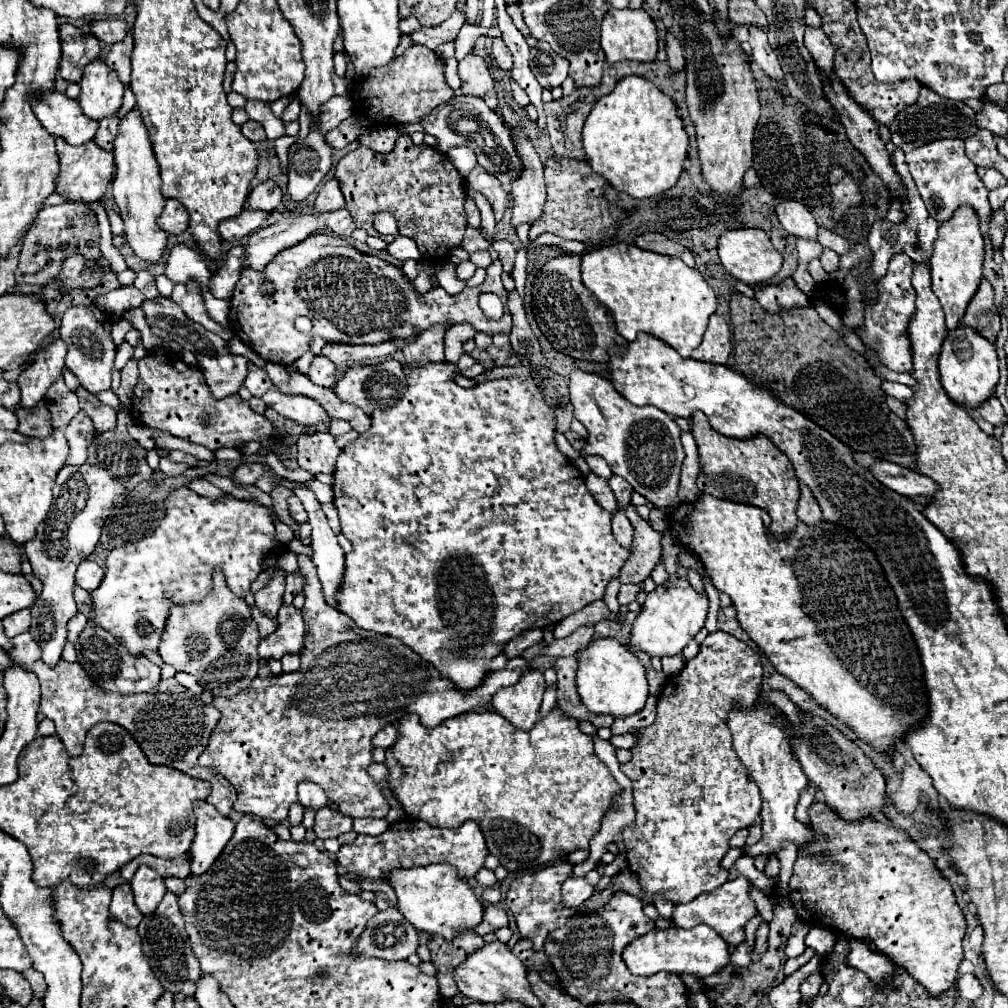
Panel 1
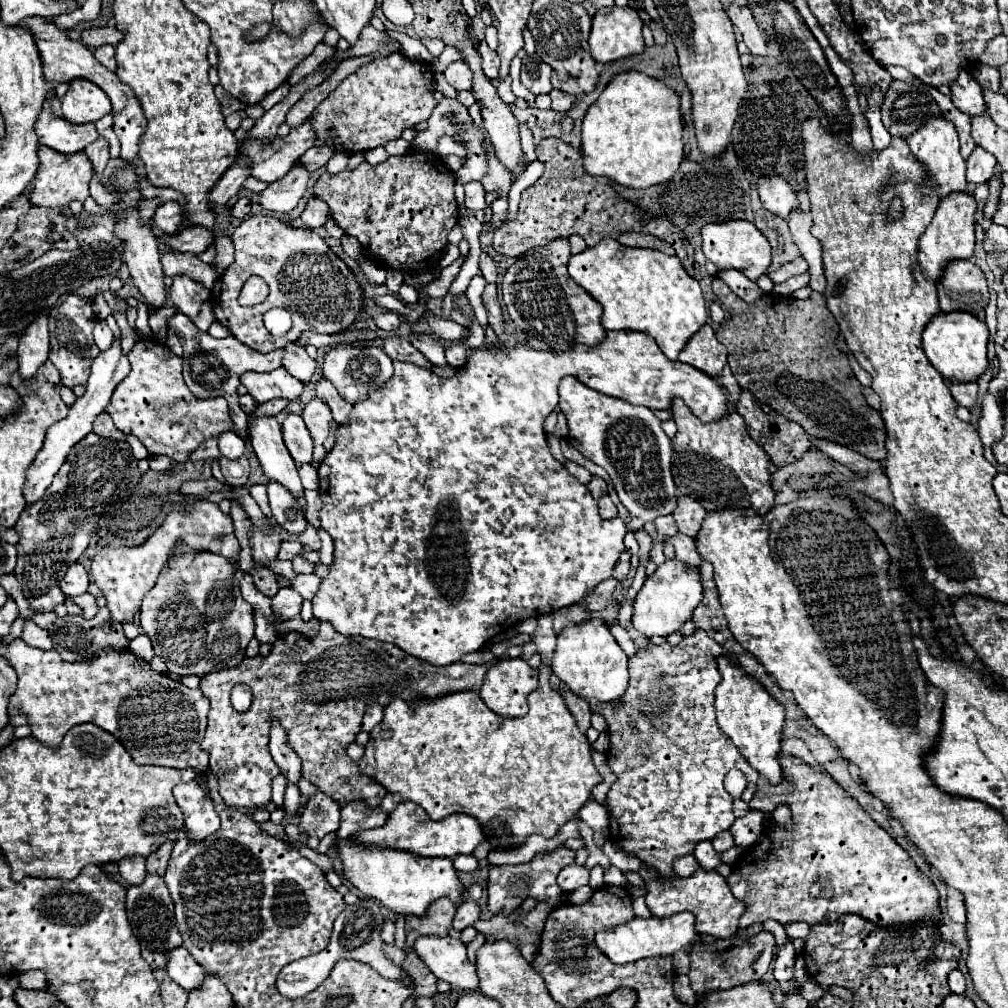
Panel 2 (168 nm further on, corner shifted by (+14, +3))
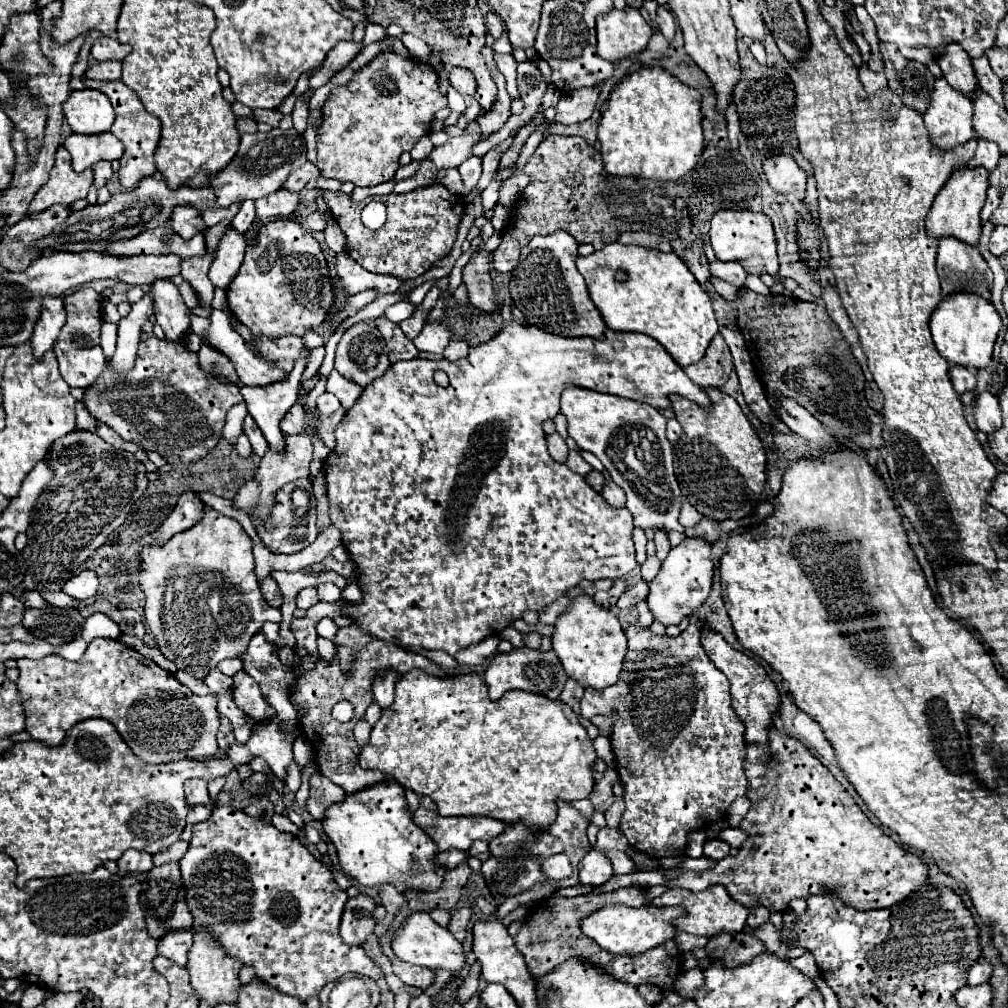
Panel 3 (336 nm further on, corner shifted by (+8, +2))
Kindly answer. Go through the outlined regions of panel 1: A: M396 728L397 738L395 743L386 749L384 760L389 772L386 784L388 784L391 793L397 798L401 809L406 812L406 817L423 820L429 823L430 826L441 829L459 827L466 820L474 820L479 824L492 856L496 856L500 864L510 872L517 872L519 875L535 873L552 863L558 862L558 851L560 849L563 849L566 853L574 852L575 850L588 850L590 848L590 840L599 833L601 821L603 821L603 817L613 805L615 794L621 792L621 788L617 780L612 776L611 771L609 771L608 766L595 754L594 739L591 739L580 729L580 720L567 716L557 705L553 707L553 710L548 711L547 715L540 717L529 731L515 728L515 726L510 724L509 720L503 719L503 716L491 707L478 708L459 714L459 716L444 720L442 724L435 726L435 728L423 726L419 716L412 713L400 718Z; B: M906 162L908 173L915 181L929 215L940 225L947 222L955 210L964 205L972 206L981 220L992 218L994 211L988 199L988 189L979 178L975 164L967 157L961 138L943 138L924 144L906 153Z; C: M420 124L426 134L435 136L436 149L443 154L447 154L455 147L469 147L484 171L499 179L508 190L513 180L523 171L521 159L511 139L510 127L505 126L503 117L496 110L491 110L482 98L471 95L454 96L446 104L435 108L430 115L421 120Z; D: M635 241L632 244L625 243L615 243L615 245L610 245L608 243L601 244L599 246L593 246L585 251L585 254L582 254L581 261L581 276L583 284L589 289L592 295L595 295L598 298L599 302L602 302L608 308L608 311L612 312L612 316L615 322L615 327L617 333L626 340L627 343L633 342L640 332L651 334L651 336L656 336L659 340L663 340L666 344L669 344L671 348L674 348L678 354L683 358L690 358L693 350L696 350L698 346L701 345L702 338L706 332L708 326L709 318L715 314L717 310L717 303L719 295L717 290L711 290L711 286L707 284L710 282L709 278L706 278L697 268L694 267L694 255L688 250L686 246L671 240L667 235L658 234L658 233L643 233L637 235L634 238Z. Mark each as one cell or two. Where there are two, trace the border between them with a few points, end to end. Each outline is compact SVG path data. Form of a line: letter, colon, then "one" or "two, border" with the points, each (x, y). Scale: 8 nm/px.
A: one
B: one
C: one
D: two, border (633, 244), (642, 249), (678, 257), (693, 267)

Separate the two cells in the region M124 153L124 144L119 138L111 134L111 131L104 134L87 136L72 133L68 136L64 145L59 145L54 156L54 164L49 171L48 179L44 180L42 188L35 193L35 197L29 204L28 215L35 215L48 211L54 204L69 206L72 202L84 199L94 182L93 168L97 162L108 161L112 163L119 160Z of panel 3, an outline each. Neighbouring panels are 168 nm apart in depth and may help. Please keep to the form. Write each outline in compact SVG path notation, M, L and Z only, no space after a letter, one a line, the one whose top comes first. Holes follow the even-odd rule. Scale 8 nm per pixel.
M111 131L92 136L72 133L64 147L71 155L73 170L78 173L93 169L97 162L119 160L124 153L123 142Z
M59 145L48 179L44 180L42 188L35 193L27 214L35 215L48 211L54 204L69 206L76 200L84 199L93 182L93 170L75 172L72 167L71 155L68 154L64 145Z

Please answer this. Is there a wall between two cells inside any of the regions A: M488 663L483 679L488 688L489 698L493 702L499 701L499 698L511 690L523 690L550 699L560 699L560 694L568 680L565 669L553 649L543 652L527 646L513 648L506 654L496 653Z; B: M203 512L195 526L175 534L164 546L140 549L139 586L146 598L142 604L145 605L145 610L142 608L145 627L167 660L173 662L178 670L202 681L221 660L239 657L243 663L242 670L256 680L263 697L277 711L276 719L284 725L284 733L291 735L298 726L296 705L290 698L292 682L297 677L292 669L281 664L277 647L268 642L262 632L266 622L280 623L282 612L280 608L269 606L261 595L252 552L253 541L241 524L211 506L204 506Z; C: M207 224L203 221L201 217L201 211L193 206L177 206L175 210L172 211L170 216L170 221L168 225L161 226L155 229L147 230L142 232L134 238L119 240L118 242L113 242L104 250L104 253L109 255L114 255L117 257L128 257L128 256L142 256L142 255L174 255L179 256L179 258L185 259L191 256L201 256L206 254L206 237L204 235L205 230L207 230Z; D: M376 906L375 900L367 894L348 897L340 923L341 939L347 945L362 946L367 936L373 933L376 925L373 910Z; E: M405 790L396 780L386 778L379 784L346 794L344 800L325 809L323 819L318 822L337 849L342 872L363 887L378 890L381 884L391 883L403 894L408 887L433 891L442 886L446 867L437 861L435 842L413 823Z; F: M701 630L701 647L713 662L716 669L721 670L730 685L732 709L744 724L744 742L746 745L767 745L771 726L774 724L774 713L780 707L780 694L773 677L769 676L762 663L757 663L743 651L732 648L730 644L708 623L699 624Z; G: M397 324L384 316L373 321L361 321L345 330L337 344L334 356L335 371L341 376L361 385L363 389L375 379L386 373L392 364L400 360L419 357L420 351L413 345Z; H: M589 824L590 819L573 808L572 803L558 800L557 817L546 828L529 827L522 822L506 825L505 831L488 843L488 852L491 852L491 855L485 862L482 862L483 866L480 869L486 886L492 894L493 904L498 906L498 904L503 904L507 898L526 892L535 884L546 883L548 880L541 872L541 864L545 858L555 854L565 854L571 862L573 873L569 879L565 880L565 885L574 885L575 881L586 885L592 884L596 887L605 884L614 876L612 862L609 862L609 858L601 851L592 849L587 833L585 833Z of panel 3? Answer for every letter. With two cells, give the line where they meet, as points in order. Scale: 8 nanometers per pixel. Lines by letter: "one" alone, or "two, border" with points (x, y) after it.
A: one
B: two, border (261, 631), (257, 631), (250, 638), (246, 648), (237, 656)
C: two, border (169, 223), (181, 237), (186, 239), (198, 231), (203, 233)
D: one
E: one
F: one
G: two, border (373, 321), (385, 343), (385, 351), (391, 362)
H: two, border (592, 849), (577, 864), (577, 880)

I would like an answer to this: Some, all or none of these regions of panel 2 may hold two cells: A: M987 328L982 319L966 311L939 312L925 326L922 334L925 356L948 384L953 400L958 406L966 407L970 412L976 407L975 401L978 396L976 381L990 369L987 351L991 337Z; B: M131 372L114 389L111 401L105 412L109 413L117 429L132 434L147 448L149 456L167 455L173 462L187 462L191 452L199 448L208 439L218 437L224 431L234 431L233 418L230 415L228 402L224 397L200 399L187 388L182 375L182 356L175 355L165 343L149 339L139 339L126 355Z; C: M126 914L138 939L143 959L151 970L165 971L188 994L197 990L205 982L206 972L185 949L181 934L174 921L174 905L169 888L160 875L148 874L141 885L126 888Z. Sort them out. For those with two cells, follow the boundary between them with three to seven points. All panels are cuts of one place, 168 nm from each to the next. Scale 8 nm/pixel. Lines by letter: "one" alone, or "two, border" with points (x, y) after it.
A: two, border (975, 382), (954, 381), (948, 384)
B: one
C: two, border (181, 946), (178, 945), (168, 955), (165, 970)

